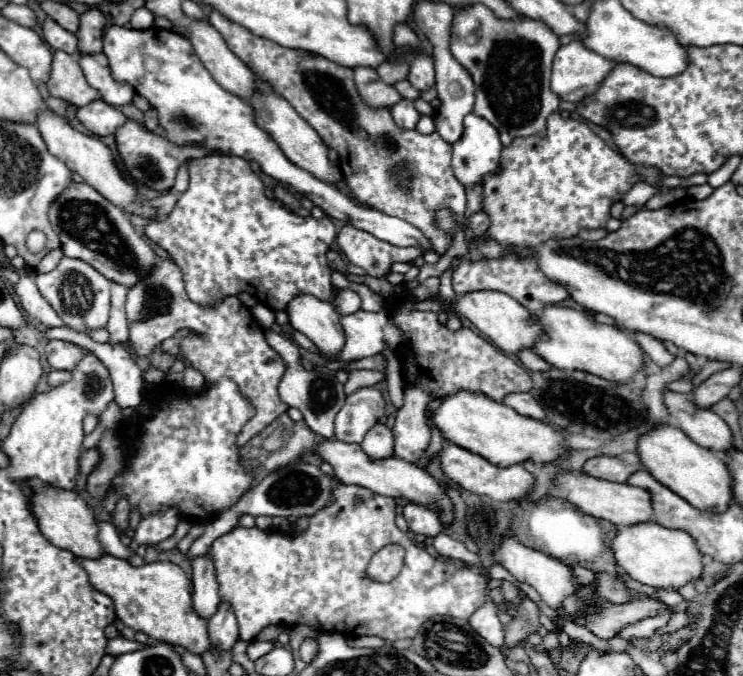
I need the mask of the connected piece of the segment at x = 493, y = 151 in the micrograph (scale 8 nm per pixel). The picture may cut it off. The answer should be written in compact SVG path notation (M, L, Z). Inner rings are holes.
M471 113L467 115L467 119L463 121L463 135L459 139L459 143L453 145L453 171L455 177L465 185L465 187L473 187L477 183L481 183L483 175L487 173L495 173L499 169L499 159L501 159L501 141L499 141L499 133L497 129L487 123L487 119Z

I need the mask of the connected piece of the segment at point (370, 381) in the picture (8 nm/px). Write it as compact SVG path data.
M349 371L349 379L343 385L343 391L345 391L345 395L351 395L359 387L377 385L383 379L385 379L385 373L377 373L377 371Z

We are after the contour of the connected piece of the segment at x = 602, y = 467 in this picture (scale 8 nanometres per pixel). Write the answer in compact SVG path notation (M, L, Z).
M599 455L589 459L583 465L583 473L599 477L599 479L609 479L609 481L619 481L625 483L629 479L629 475L633 475L635 471L639 471L639 465L629 465L625 463L621 457L607 457L607 455Z

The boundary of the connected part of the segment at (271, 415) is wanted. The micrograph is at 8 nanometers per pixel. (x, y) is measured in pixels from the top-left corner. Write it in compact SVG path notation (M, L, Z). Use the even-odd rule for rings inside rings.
M159 261L155 265L155 269L151 271L151 275L147 275L141 283L137 283L133 289L129 289L127 295L127 319L129 319L129 329L131 329L131 347L135 349L137 355L147 355L155 345L159 345L161 341L169 339L173 333L177 333L179 329L191 329L193 333L199 335L199 339L183 339L181 341L181 355L189 361L191 367L199 369L207 381L215 383L221 377L231 377L239 387L241 393L255 405L257 413L255 417L243 427L243 431L239 433L237 445L243 447L249 443L249 439L253 435L257 435L261 429L265 429L275 417L279 417L281 413L285 413L289 407L281 401L279 393L277 393L277 385L285 373L285 363L279 357L279 353L267 345L265 337L263 337L263 329L259 329L259 325L255 323L255 319L251 317L249 309L237 299L237 297L225 297L223 301L215 303L215 305L197 305L193 303L187 293L185 293L185 283L181 277L181 269L173 263L173 261ZM139 299L147 301L143 317L139 317Z

